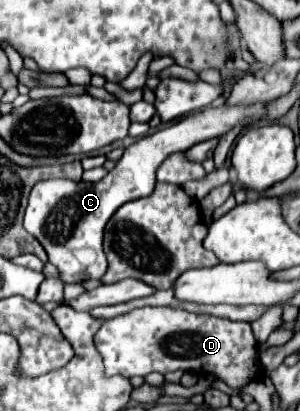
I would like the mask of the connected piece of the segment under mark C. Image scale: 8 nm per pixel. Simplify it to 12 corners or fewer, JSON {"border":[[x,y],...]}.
{"border":[[268,102],[194,112],[124,150],[100,182],[44,180],[24,228],[62,282],[102,278],[104,226],[152,194],[174,152],[260,120]]}

